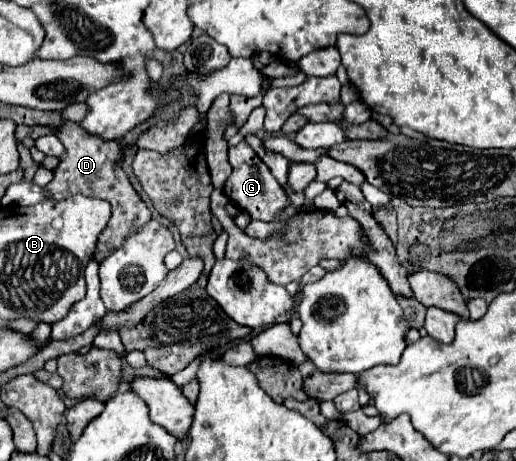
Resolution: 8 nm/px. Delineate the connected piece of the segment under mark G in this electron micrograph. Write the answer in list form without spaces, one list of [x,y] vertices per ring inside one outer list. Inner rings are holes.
[[[244,140],[228,148],[228,160],[232,166],[232,174],[226,180],[224,194],[230,198],[230,202],[246,210],[252,220],[274,220],[274,216],[288,204],[288,196],[284,194],[284,188],[278,184],[278,180],[272,176],[272,172],[268,172],[268,166],[256,156],[256,152],[252,152],[252,148]]]

